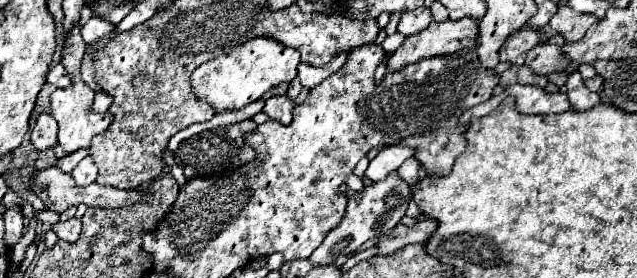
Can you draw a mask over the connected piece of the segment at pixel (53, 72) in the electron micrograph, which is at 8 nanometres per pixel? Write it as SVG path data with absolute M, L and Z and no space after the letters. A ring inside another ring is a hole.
M56 63L56 65L50 69L50 73L48 73L48 83L52 83L54 87L68 87L70 79L68 79L62 63Z

